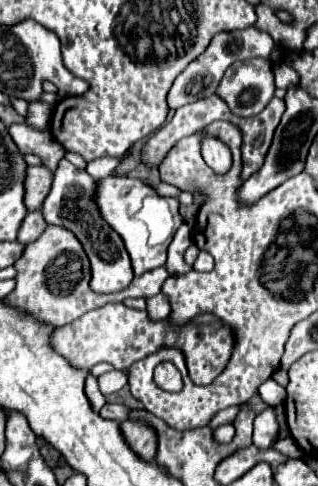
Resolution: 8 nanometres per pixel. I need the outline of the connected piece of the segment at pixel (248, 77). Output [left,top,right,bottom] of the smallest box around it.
[218,58,274,116]

